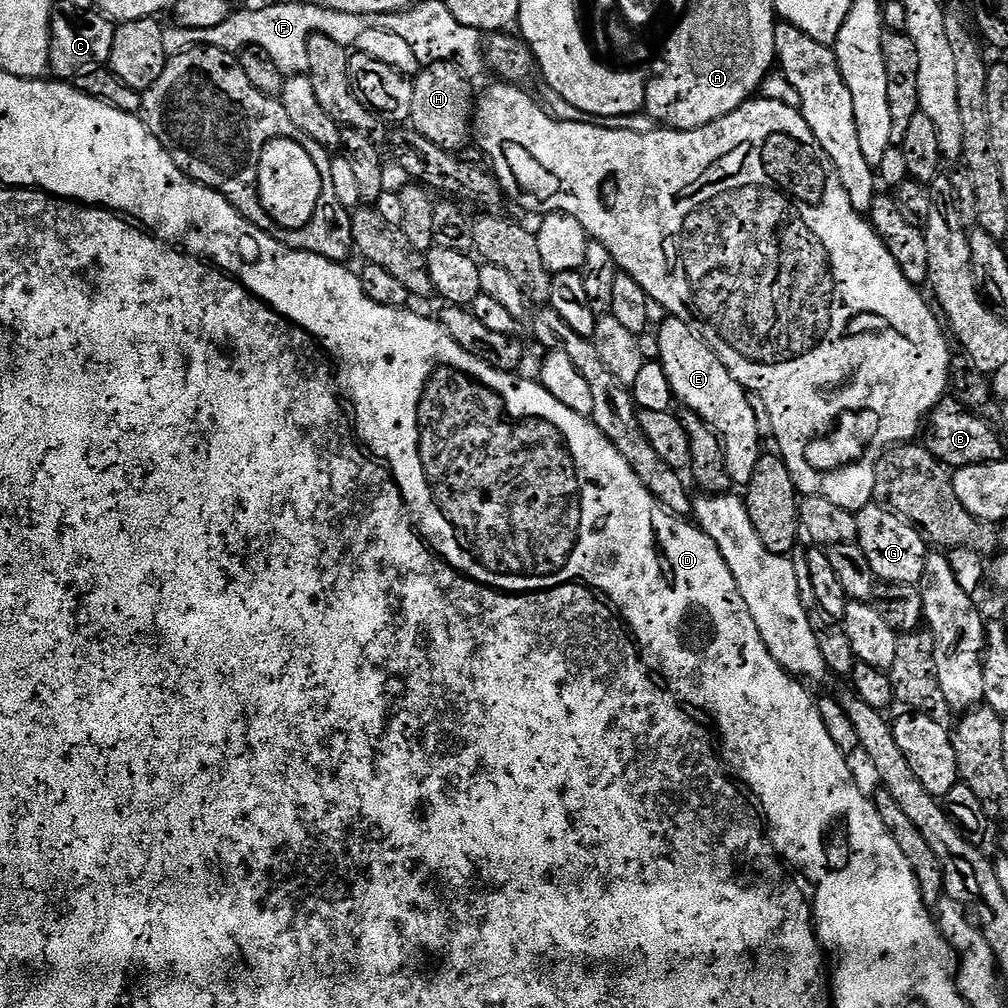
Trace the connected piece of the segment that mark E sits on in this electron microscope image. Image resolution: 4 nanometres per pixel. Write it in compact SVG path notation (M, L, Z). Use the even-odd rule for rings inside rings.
M668 318L658 329L658 337L658 363L666 370L666 378L670 378L673 397L679 403L681 400L687 411L694 413L720 437L729 481L733 485L746 486L750 478L754 478L754 470L762 455L760 424L756 421L749 393L732 377L730 370L717 358L716 353L683 320Z

